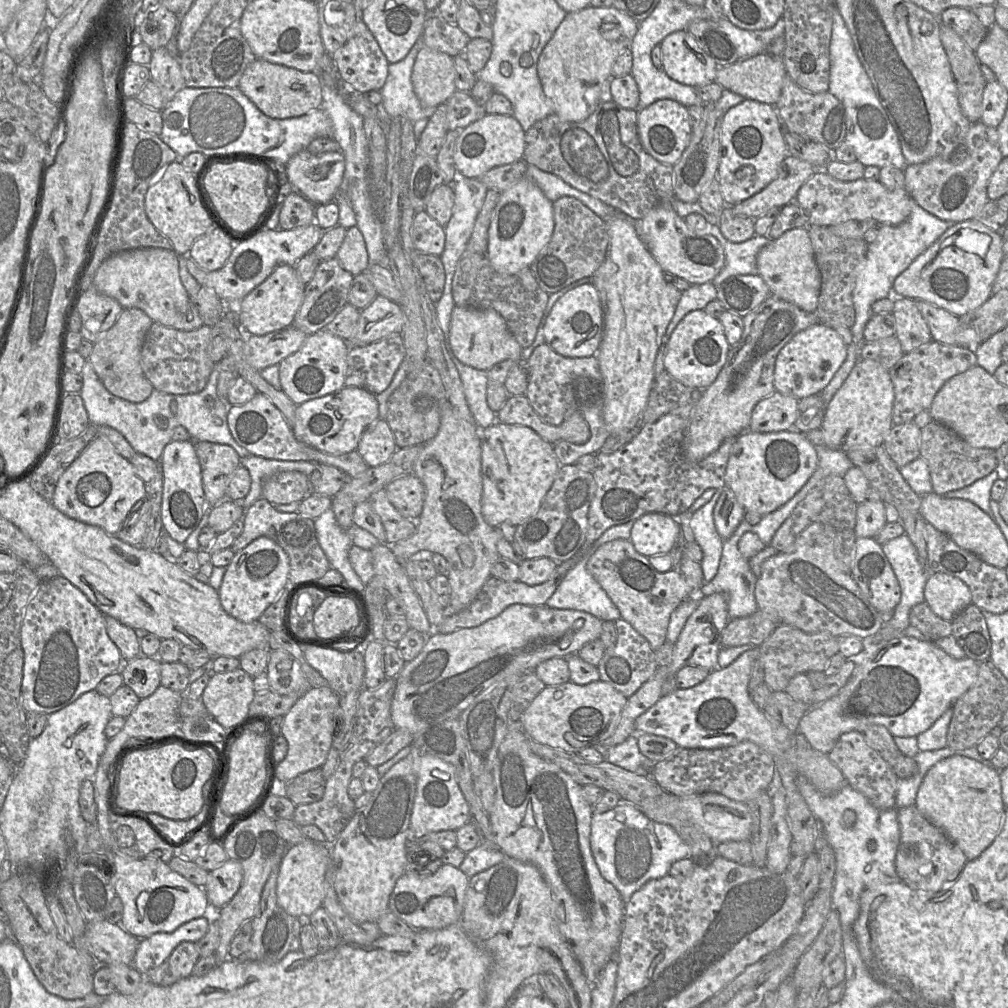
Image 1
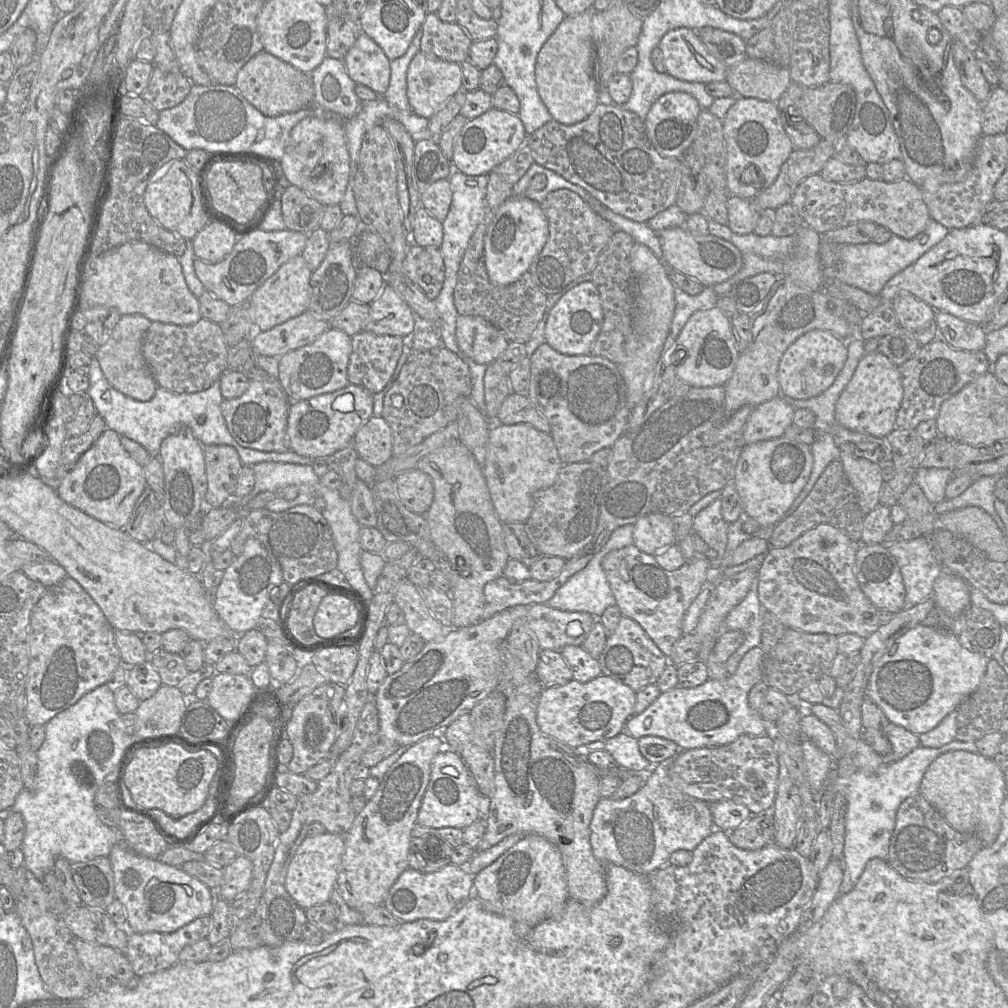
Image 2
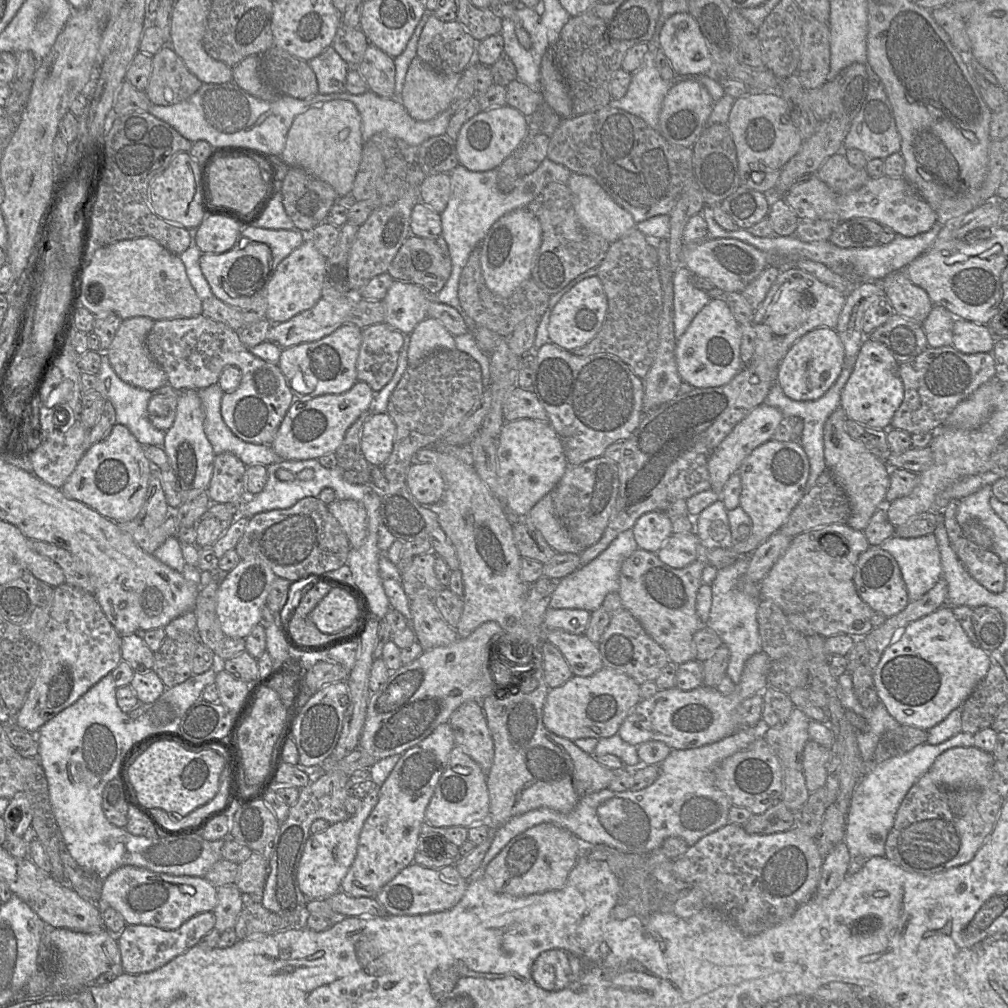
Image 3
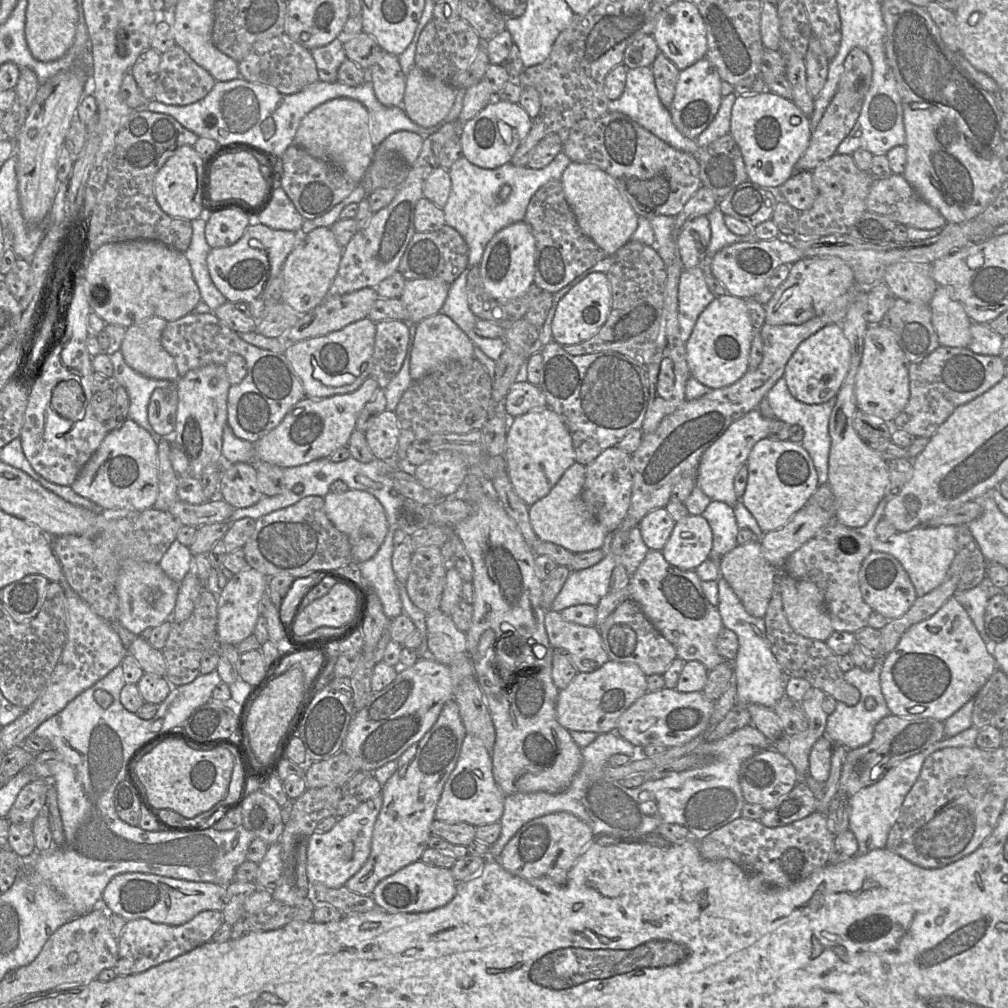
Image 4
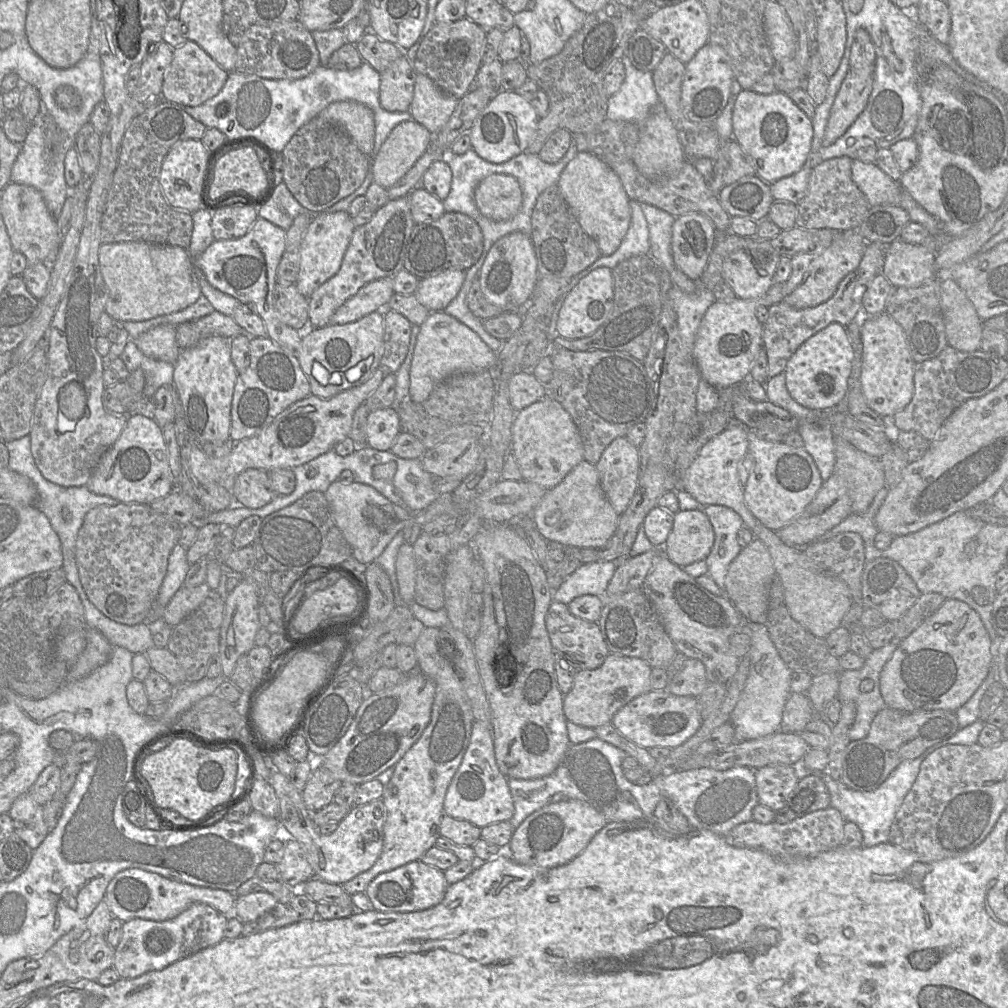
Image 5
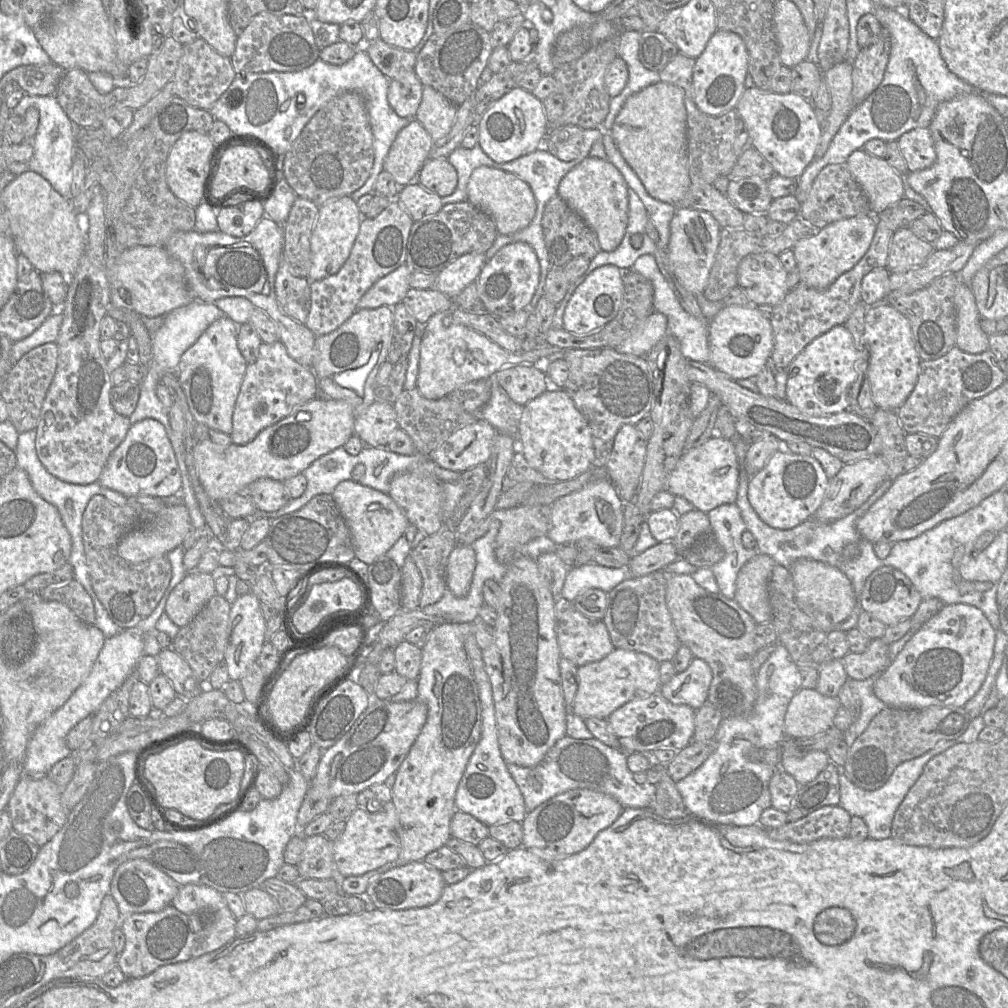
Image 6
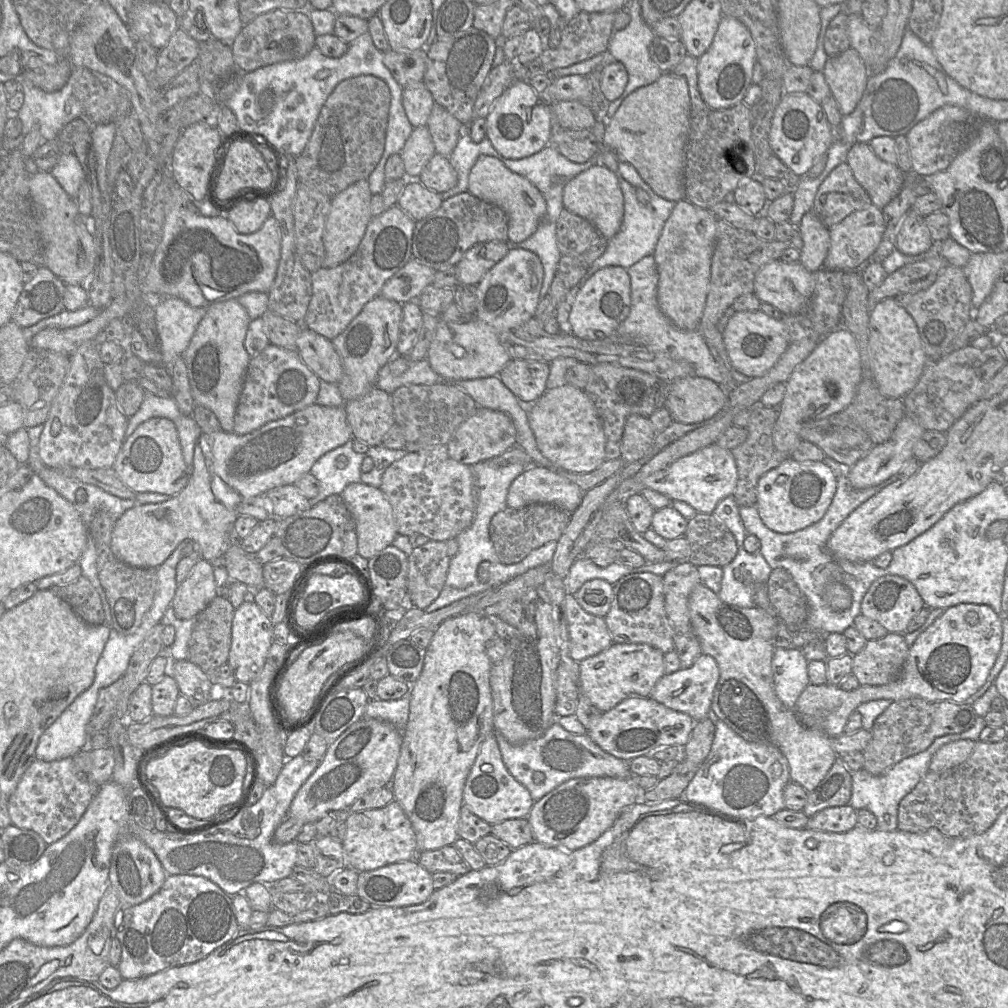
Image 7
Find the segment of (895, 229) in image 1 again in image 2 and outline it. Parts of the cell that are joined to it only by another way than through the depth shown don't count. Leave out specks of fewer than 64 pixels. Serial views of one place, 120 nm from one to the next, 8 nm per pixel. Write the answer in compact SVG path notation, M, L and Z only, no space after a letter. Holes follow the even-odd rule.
M930 219L925 230L911 239L892 234L883 244L875 242L846 244L841 248L841 263L837 271L837 279L868 294L878 295L894 275L917 261L925 252L939 243L949 231L950 229L941 223Z

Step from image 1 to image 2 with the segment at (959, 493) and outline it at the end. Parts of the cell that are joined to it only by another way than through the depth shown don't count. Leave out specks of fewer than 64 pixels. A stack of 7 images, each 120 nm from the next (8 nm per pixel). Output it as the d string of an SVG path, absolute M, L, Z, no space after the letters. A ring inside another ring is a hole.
M1003 475L984 476L978 478L960 496L954 499L945 499L934 505L936 515L965 507L978 507L985 511L1005 533L1005 525L994 508L994 488L996 482Z

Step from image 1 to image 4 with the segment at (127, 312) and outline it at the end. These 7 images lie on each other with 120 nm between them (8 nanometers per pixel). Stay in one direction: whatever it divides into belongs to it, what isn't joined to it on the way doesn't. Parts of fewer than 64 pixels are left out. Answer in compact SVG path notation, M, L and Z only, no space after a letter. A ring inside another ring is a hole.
M151 317L126 328L120 351L134 371L152 379L175 382L180 378L174 358L161 344L167 321Z

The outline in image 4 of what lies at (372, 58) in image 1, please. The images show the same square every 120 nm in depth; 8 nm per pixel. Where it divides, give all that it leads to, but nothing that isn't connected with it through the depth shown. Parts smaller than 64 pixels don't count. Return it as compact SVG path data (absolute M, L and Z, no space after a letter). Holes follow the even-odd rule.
M384 52L367 72L378 101L387 107L402 106L406 88L406 76L401 70L398 56Z

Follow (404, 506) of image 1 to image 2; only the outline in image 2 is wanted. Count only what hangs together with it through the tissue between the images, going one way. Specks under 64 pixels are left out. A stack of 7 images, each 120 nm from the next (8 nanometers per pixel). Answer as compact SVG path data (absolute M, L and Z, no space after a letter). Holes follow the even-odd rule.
M418 468L402 472L396 477L397 495L410 511L425 515L434 498L431 477Z

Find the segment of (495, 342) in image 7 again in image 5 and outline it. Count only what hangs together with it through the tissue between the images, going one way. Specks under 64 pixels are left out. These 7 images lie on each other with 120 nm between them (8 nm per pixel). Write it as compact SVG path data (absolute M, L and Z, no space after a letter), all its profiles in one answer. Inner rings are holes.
M516 231L503 236L492 245L480 270L480 285L488 302L504 311L516 311L531 296L538 276L532 238ZM445 311L431 312L420 325L410 367L411 399L425 401L435 386L445 378L458 373L475 373L496 364L497 353L468 326Z

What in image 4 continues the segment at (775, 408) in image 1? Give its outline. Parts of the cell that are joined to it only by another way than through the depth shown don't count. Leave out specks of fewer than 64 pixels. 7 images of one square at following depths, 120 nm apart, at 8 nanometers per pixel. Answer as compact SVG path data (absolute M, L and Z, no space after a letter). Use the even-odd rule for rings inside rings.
M754 409L735 420L725 432L703 453L697 470L695 484L711 500L721 501L733 507L738 501L734 490L734 478L742 465L746 464L753 446L769 433L772 418L763 416Z

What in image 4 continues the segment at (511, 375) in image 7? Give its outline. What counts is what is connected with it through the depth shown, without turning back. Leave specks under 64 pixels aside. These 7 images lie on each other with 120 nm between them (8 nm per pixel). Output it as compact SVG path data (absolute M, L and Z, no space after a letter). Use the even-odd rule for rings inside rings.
M515 381L510 386L503 402L503 408L511 417L545 406L547 406L547 402L542 390L528 381Z

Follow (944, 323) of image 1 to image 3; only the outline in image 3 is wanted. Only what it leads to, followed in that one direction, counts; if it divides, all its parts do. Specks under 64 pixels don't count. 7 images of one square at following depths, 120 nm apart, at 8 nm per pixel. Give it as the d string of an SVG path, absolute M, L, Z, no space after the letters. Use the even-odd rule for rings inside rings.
M963 318L954 321L952 345L962 353L991 352L998 338L986 324Z

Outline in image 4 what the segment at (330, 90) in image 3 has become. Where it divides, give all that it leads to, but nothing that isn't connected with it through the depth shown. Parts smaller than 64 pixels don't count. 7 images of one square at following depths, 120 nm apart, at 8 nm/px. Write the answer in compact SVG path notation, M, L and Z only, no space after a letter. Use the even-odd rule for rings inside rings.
M341 33L329 44L310 50L316 63L319 80L323 82L333 83L338 80L338 69L347 58L341 40L342 36Z

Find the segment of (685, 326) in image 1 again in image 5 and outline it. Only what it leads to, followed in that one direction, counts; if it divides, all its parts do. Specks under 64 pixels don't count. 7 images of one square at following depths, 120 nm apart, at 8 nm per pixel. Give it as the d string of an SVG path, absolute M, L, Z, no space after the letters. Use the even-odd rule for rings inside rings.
M773 283L760 297L729 300L715 300L701 319L692 355L700 371L701 378L716 389L738 385L749 378L750 369L763 347L762 329L756 317L757 306L770 307L781 302L785 294L785 283Z

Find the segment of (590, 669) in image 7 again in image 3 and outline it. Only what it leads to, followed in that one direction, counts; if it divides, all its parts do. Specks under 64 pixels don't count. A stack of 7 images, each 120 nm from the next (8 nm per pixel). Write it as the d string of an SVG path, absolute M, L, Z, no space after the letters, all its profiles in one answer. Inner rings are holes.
M603 667L589 677L573 675L562 686L550 689L543 708L543 723L550 732L571 741L608 738L618 733L621 724L641 700L640 685L634 679Z

